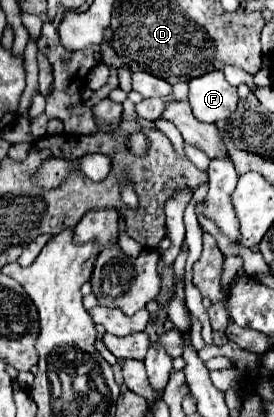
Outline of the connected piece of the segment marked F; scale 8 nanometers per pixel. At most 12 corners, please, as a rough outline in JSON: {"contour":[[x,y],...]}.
{"contour":[[215,70],[189,80],[201,122],[225,120],[237,88]]}

